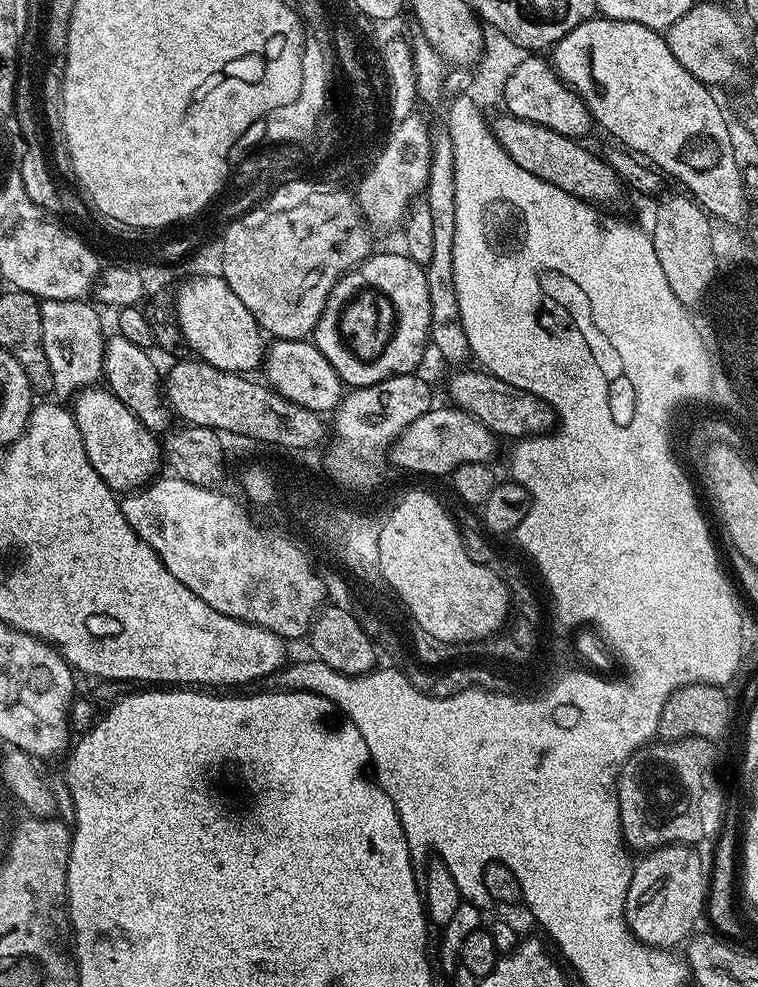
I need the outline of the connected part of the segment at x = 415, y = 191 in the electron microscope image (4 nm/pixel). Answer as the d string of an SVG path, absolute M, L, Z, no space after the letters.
M413 114L399 121L397 128L386 136L386 143L380 149L380 156L373 159L364 173L360 189L355 189L354 199L363 219L373 229L392 228L408 215L409 208L428 185L430 154L432 153L432 132L419 114Z

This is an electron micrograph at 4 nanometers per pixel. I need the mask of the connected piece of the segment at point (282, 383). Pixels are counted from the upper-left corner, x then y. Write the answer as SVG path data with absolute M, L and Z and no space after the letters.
M273 339L267 345L262 361L263 379L278 394L290 402L302 406L311 412L331 413L346 395L346 385L340 381L334 366L316 349L311 339L278 340Z

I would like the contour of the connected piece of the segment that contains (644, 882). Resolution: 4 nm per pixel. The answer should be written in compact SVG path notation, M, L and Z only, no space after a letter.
M660 845L633 865L624 918L628 928L643 944L670 950L693 933L692 928L706 906L708 885L706 862L696 851L691 845Z

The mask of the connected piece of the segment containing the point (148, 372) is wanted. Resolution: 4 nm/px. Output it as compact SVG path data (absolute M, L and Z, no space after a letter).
M119 334L109 335L104 346L102 380L108 391L113 392L136 415L142 426L160 434L173 423L171 420L174 420L174 416L162 395L162 372L156 369L155 362L148 355L149 349L134 346L134 342L126 342L126 338Z

